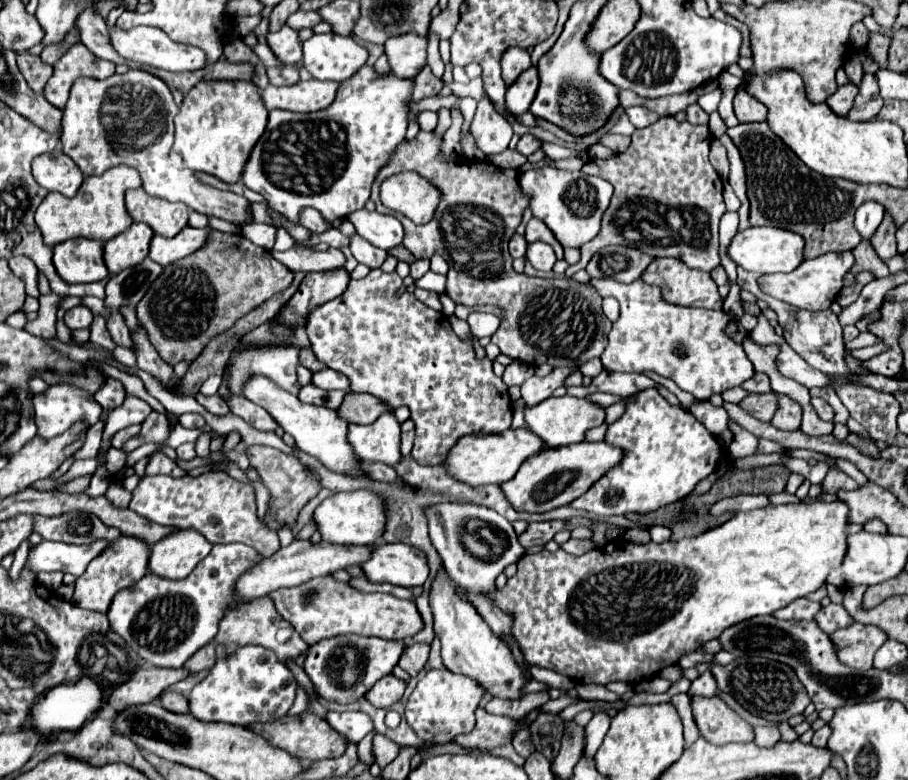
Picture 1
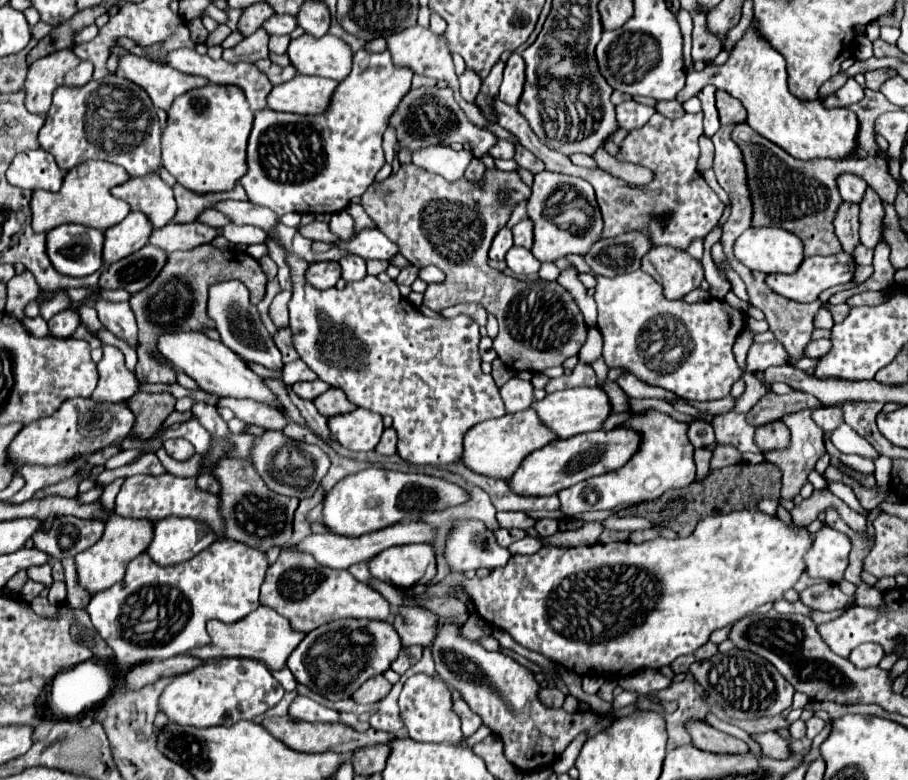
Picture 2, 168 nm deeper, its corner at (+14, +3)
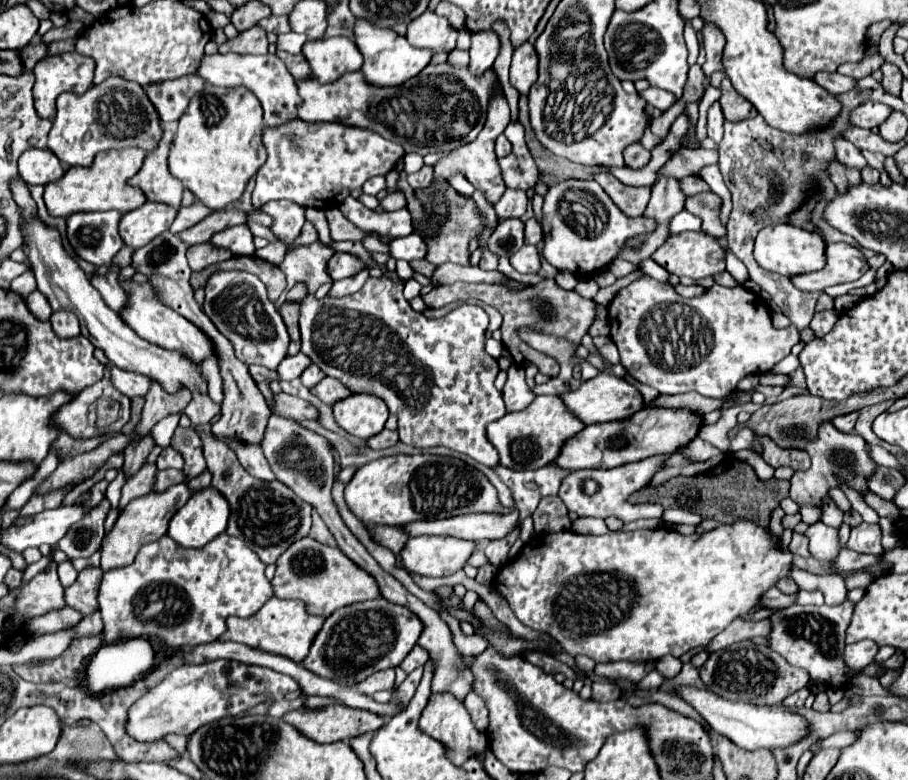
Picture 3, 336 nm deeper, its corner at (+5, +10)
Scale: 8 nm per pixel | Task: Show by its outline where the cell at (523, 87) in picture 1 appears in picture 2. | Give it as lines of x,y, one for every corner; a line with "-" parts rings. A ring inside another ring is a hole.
512,52
504,66
504,82
500,86
498,98
510,106
516,106
524,88
524,60
520,54

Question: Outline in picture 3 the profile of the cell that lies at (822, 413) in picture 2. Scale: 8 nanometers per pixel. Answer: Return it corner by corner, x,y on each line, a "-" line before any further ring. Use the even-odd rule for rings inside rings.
853,411
853,413
847,413
847,415
835,417
831,423
833,423
839,431
843,431
843,433
851,433
853,427
855,427
855,421
857,421
857,413

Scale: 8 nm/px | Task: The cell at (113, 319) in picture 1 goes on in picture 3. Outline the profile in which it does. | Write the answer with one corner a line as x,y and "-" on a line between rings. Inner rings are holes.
111,365
111,383
117,391
121,391
127,397
145,397
145,393
149,391
149,379
141,373
133,373
133,371
125,371
119,369
117,365

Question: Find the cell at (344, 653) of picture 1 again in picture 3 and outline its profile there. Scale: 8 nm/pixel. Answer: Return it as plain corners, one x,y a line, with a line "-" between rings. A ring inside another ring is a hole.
383,597
363,601
359,605
347,605
347,609
339,609
325,619
321,631
313,639
309,655
301,665
311,669
311,673
327,677
343,687
357,687
369,675
397,667
417,643
421,629
421,621
409,609

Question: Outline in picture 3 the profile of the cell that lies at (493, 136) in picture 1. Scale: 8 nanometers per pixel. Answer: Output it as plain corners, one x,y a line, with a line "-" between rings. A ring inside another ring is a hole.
493,31
487,33
473,33
471,37
471,63
469,63
469,71
475,77
481,77
487,69
493,67
493,61
499,53
499,37

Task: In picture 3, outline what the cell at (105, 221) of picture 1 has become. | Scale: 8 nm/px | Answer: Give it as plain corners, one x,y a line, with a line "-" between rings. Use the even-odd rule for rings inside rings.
111,149
95,155
93,165
89,167
69,167
63,179
45,185
45,205
51,217
69,217
77,211
109,211
115,209
121,215
141,207
147,199
141,189
127,185
127,179
133,177
143,165
145,153
139,149

